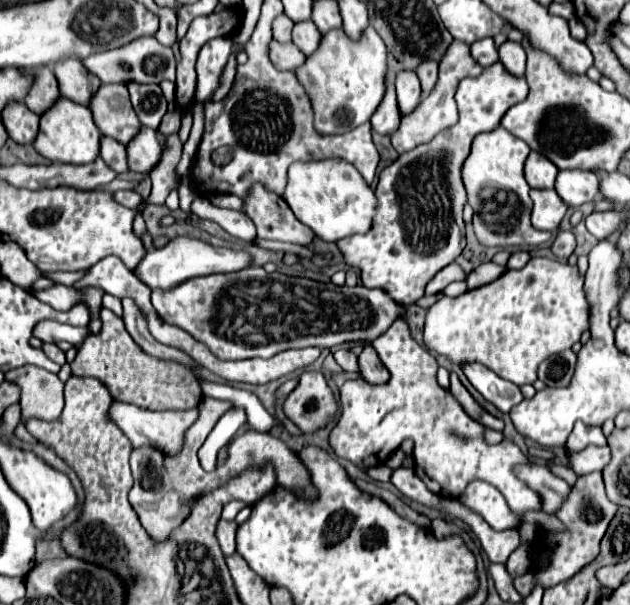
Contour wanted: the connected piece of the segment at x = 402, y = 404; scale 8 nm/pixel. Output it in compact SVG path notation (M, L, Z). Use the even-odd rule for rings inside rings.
M397 319L371 345L391 371L391 379L385 385L371 385L365 379L355 379L341 387L343 413L329 437L339 457L367 469L383 465L403 439L413 439L415 473L435 495L457 499L469 481L483 479L503 493L517 519L521 519L527 509L541 509L539 495L513 475L513 465L527 463L529 459L509 439L497 445L487 445L483 441L485 427L473 421L447 389L439 387L435 379L439 369L437 361L427 349L417 345L405 319Z

